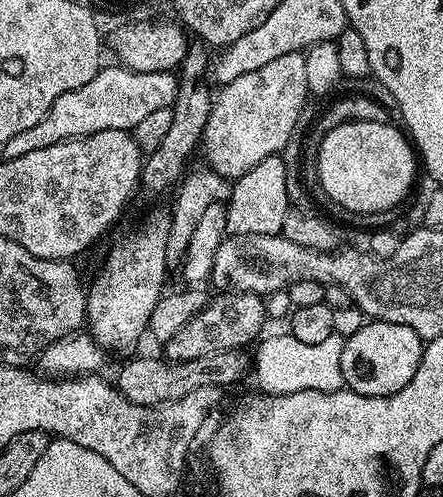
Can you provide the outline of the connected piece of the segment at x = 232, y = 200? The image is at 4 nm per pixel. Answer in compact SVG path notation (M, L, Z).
M272 155L259 165L247 169L238 179L232 180L227 195L227 225L229 235L280 235L283 217L291 205L287 172L281 155Z

